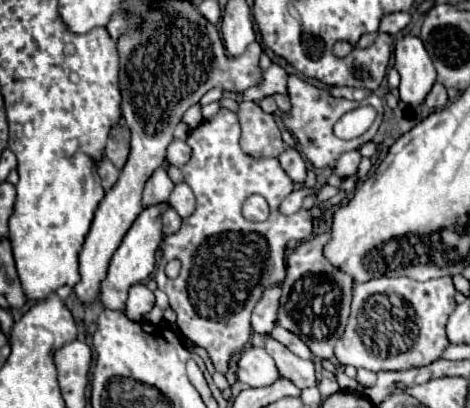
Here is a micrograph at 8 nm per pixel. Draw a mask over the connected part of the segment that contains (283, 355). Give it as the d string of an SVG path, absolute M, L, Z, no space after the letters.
M264 334L264 350L274 358L278 372L292 380L300 390L308 386L316 386L316 374L314 374L314 362L302 360L294 352L286 350L278 340L274 340L270 334Z

